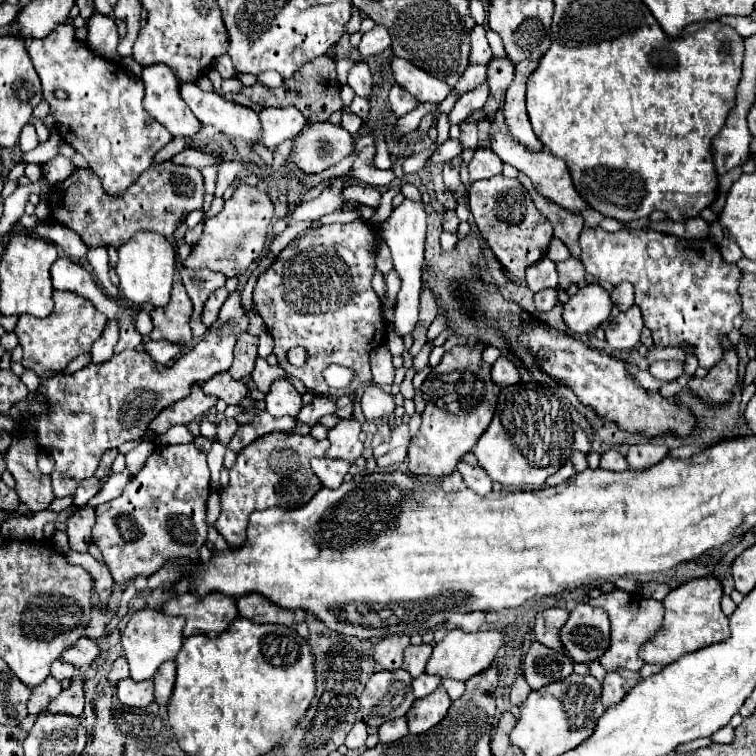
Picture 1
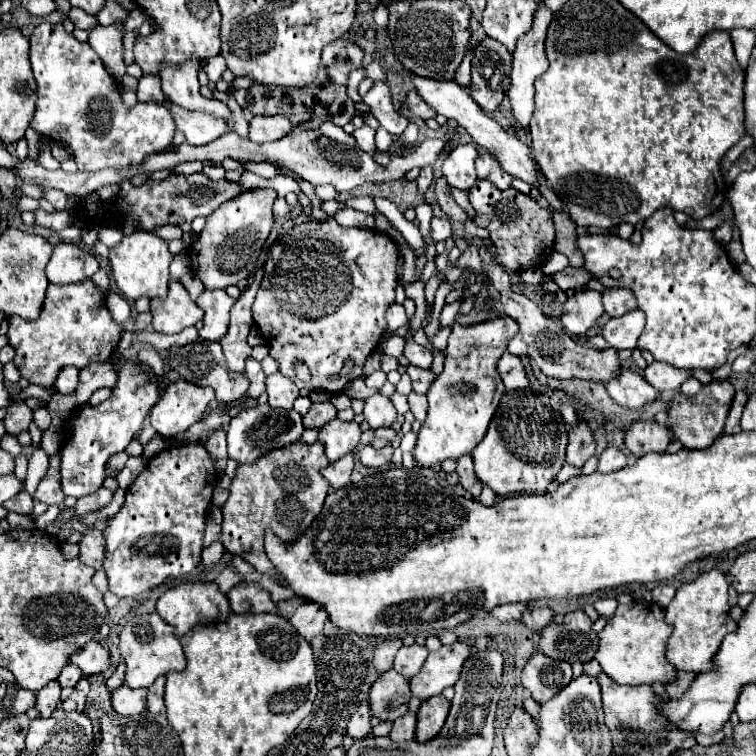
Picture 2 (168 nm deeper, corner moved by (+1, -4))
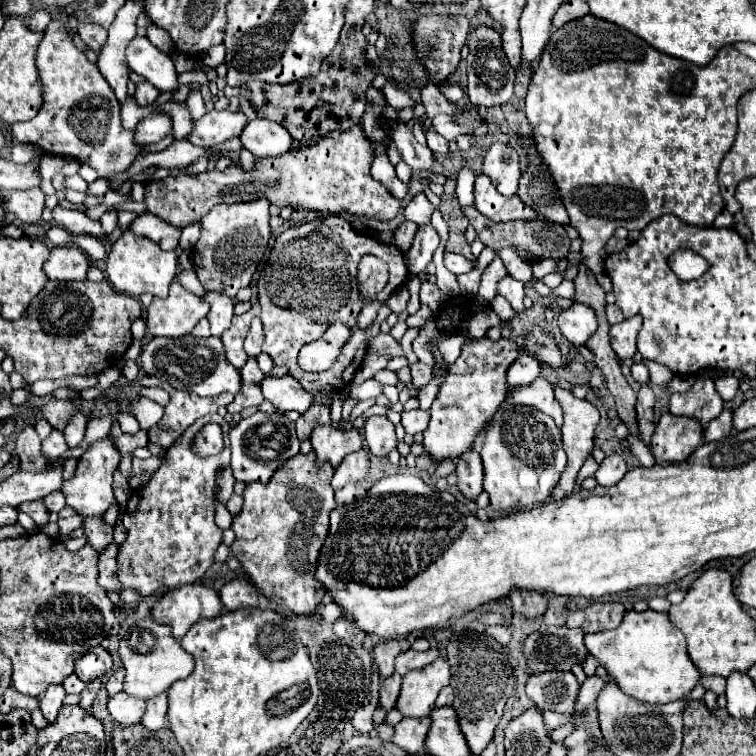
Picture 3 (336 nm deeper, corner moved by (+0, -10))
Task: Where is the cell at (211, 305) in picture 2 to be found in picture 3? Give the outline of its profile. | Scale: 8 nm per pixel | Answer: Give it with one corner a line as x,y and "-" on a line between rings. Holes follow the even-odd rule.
208,292
204,300
210,304
210,330
214,336
222,336
222,332
230,328
230,320
234,316
234,300
224,296
224,292

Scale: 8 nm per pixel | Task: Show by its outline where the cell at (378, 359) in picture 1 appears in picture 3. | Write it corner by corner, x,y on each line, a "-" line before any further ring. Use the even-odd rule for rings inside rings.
368,380
360,386
352,386
350,396
358,398
358,400
366,400
366,398
376,398
378,394
382,394
382,384
376,380

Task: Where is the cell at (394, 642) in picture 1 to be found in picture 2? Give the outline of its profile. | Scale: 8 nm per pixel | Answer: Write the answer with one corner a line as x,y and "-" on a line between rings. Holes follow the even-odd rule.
387,638
383,640
377,648
375,648
375,658
373,658
373,664
375,664
375,670
379,674
387,672
393,668
393,658
395,654
399,652
399,648
403,646
403,642
399,638

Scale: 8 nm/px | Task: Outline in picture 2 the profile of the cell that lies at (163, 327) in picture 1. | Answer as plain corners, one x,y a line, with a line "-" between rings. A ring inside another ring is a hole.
169,282
167,298
151,300
153,330
163,334
177,334
189,326
195,326
203,318
203,310
189,298
181,282

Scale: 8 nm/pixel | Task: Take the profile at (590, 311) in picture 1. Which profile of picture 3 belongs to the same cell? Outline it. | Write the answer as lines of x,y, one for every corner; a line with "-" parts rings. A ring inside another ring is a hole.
572,304
558,316
560,334
574,346
582,346
598,328
596,314
586,304

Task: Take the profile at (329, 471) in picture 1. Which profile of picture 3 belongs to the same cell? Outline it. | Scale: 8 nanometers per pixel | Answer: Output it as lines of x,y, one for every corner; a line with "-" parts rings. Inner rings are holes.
358,450
348,454
342,464
338,466
334,478
332,478
332,488
340,490
342,486
350,484
350,482
360,482
362,478
366,478
370,470
370,460
368,460
368,450

